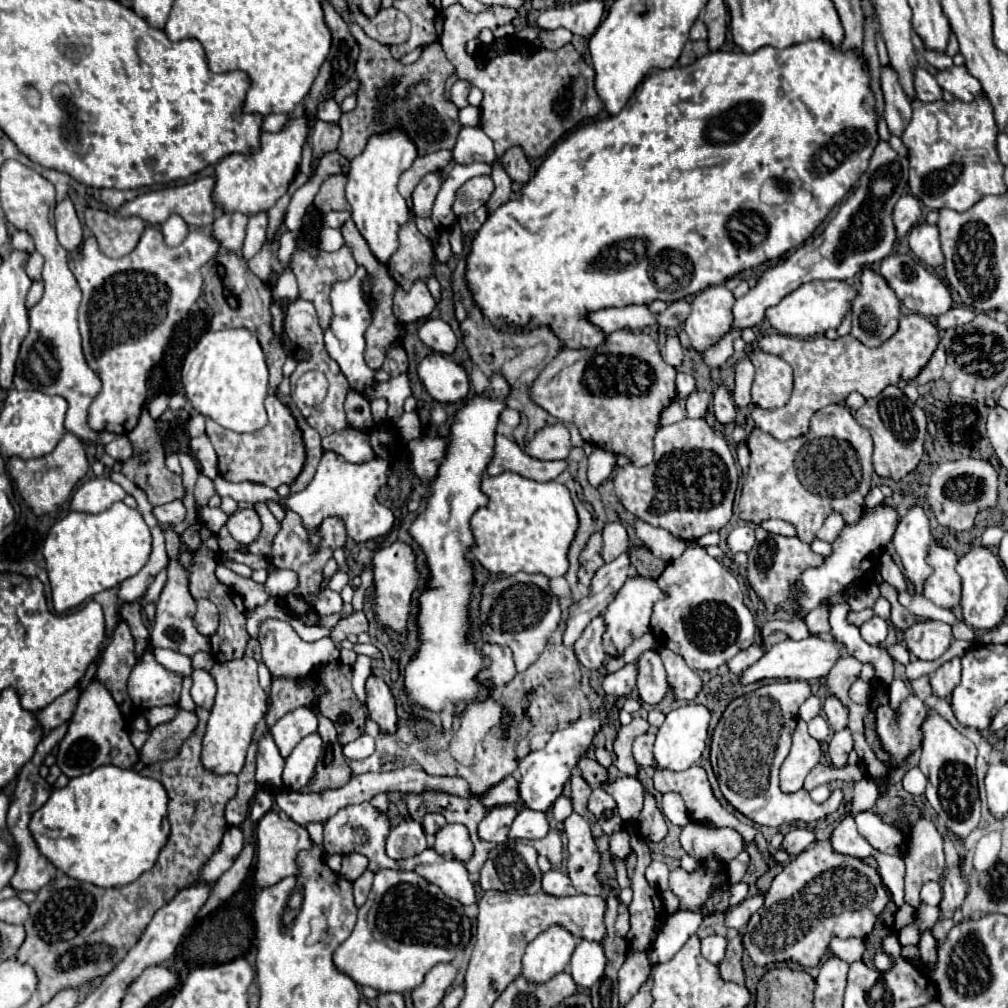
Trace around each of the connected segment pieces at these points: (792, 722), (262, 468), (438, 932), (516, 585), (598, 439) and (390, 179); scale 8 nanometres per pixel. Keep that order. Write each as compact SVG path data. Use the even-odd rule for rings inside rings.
M779 681L779 683L763 685L749 695L733 699L729 703L729 707L725 709L719 725L713 731L711 765L713 765L713 771L717 775L721 793L727 797L727 801L735 809L739 809L745 817L749 817L751 821L755 821L759 825L779 827L779 825L791 823L791 821L805 821L805 823L819 821L825 815L837 811L837 807L843 803L843 793L839 789L833 791L831 797L823 805L813 803L805 789L801 789L799 793L783 793L779 789L779 767L791 749L791 735L793 735L795 725L797 725L797 709L809 695L811 695L811 687L807 681Z
M267 397L265 409L269 423L255 433L233 433L223 429L219 423L207 419L207 437L213 443L219 457L219 475L227 481L253 481L273 489L287 483L291 485L305 465L305 443L303 433L291 413L291 409L279 401L279 397Z
M381 869L375 873L373 889L369 893L367 903L359 909L359 921L345 943L337 947L333 953L333 961L339 971L347 973L355 983L369 985L379 993L395 991L405 993L423 983L425 975L437 963L451 963L453 957L467 947L471 939L471 921L463 911L463 905L451 897L447 897L437 885L431 885L423 877L413 871L395 871Z
M517 573L511 577L487 581L481 589L479 623L481 641L507 645L513 651L517 671L525 671L543 651L547 637L555 631L561 611L557 597L549 591L549 579L545 575Z
M621 329L607 335L607 339L595 349L563 347L533 381L529 397L559 421L575 423L587 443L611 453L623 453L633 461L633 465L643 467L653 461L653 437L659 429L659 415L675 399L675 375L677 371L661 359L657 343L647 333Z
M393 127L385 133L373 133L367 141L367 147L361 155L357 155L349 165L349 181L347 181L347 199L353 209L353 221L365 241L369 243L369 249L373 255L387 263L389 257L397 251L397 231L407 221L413 219L419 231L428 238L436 235L436 228L430 218L411 217L411 211L405 203L405 199L397 191L397 179L399 175L411 167L411 163L417 159L415 143L411 141L409 133L403 127Z

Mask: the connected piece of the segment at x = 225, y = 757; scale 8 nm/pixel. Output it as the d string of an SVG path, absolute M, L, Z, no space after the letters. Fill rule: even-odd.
M243 657L237 661L215 663L211 675L217 683L217 697L211 709L211 717L207 721L207 731L203 737L203 767L217 775L239 773L245 763L247 747L251 745L253 731L257 723L263 719L267 709L267 693L259 687L257 681L257 661L251 657Z

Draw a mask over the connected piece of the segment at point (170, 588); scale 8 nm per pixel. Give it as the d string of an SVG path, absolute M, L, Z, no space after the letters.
M171 559L167 575L169 575L169 579L167 579L167 583L165 583L165 587L161 591L159 601L157 601L157 615L155 615L155 621L153 621L153 627L151 627L151 645L153 647L173 649L173 651L189 655L189 657L193 657L199 649L209 651L209 639L199 635L199 631L193 625L195 599L191 597L191 593L187 589L187 573L177 563L177 559Z

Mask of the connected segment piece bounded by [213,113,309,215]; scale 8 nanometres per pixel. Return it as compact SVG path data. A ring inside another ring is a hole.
M307 115L301 117L289 117L285 127L279 133L261 133L261 149L253 151L249 155L233 153L223 157L215 165L215 191L213 199L223 211L241 211L247 215L267 211L275 205L275 201L287 191L289 183L293 181L299 161L301 161L301 149L309 137L309 125Z

